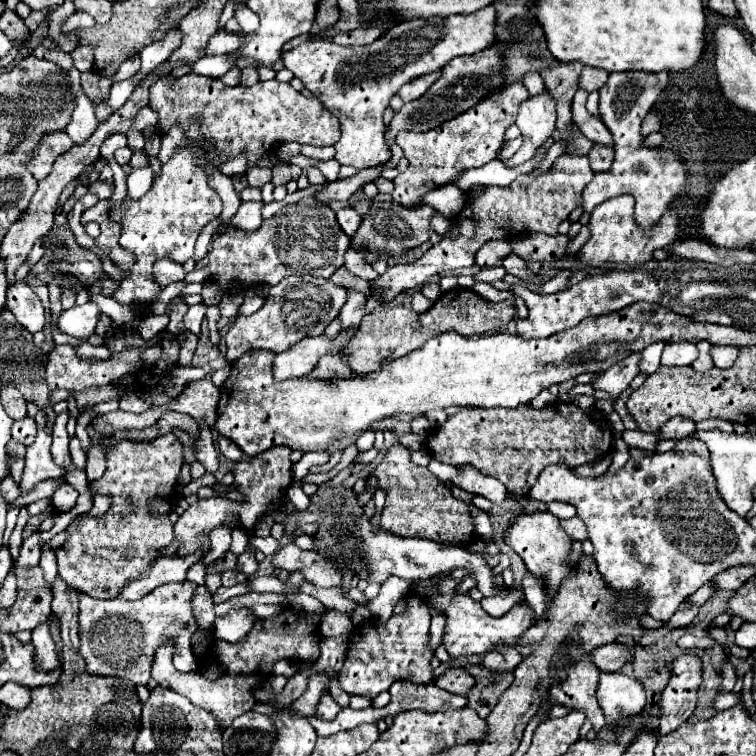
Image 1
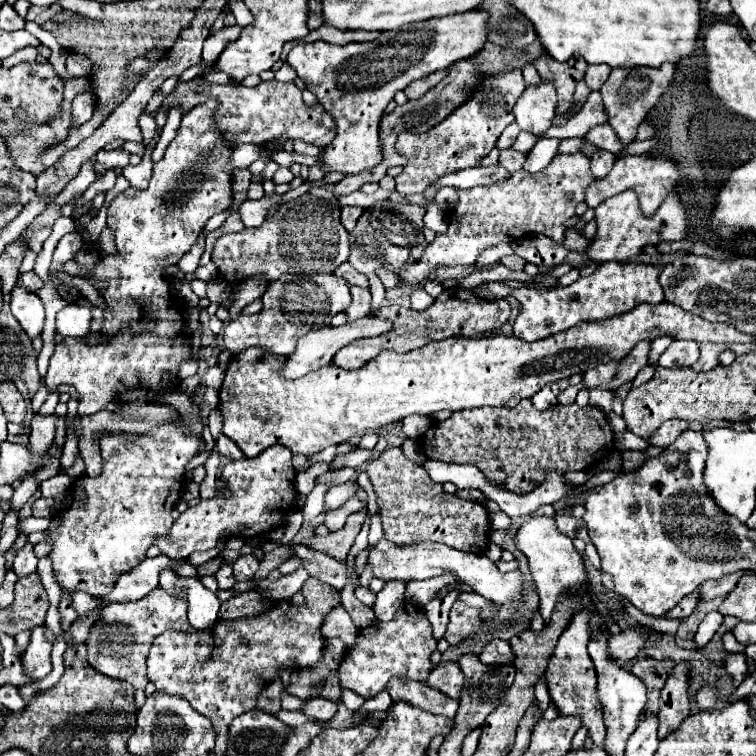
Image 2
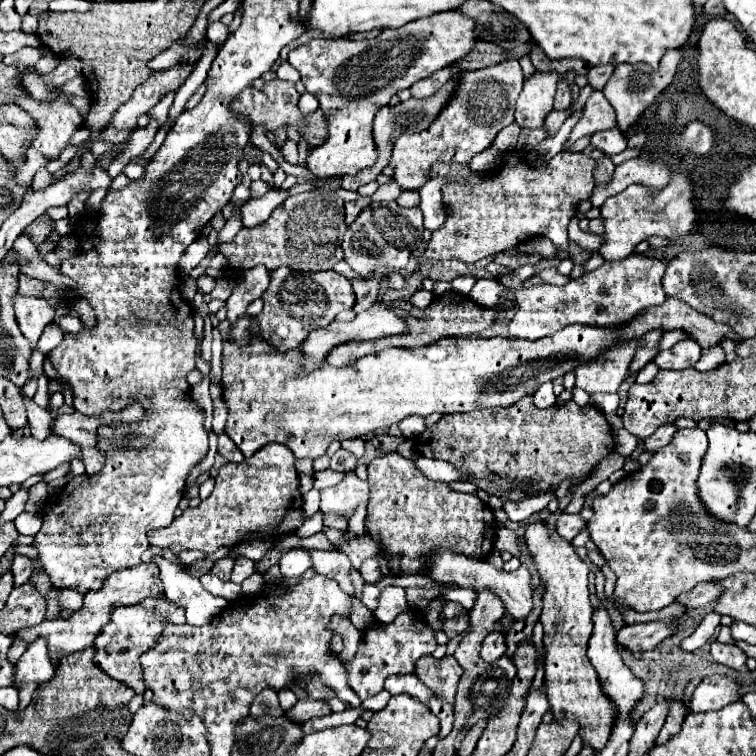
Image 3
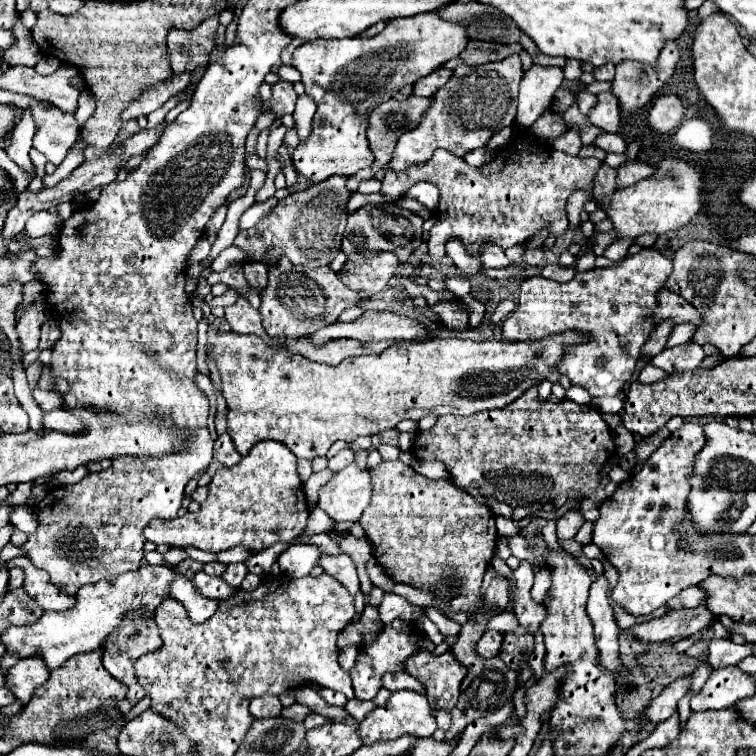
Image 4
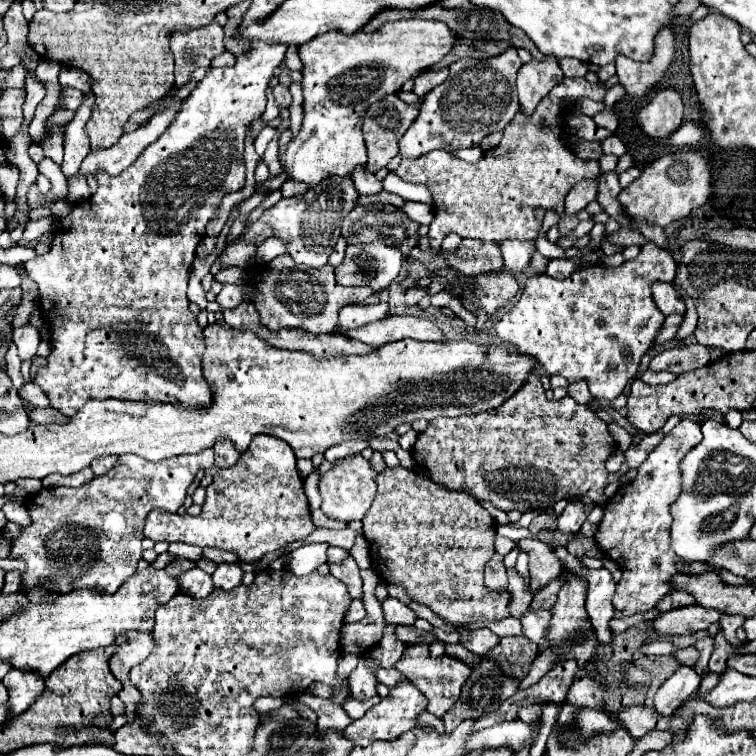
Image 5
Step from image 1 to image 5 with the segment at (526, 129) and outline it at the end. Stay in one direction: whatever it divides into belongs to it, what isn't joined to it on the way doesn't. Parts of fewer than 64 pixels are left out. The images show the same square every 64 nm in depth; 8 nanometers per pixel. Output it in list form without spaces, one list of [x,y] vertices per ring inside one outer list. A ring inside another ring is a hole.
[[[546,56],[544,60],[530,60],[528,64],[522,64],[516,80],[520,108],[526,114],[534,112],[536,104],[562,80],[564,80],[564,72],[560,70],[558,60],[554,56]]]

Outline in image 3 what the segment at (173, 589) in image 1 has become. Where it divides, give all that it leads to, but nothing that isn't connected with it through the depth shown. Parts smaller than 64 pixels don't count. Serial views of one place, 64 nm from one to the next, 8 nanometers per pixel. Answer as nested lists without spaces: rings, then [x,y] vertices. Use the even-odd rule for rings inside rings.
[[[60,589],[58,590],[58,606],[61,610],[68,609],[72,612],[82,608],[82,594],[74,592],[74,590]],[[166,598],[158,600],[144,600],[134,606],[120,606],[112,612],[112,622],[98,634],[96,638],[96,664],[114,680],[130,686],[136,694],[144,694],[146,686],[142,680],[142,670],[138,658],[150,650],[162,634],[164,622],[184,624],[184,608],[168,602]]]

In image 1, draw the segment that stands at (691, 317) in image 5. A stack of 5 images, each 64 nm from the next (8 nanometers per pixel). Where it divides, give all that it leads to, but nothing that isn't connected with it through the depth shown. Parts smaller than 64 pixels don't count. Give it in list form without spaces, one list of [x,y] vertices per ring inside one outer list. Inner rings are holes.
[[[654,342],[648,348],[644,348],[642,350],[644,356],[640,360],[640,372],[644,372],[644,374],[656,372],[658,366],[660,366],[660,356],[662,356],[664,348],[666,348],[666,342]]]

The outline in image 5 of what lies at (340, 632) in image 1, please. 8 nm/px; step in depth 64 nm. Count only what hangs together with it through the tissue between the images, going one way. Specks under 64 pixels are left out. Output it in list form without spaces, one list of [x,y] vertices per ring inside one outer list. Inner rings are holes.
[[[342,654],[340,664],[338,664],[338,680],[346,680],[348,674],[358,666],[358,656],[356,654]]]

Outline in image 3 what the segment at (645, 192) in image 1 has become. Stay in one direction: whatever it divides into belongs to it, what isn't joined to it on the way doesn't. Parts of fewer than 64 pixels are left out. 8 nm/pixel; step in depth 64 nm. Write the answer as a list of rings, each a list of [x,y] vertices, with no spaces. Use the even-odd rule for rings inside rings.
[[[668,50],[660,60],[660,70],[652,70],[652,66],[638,66],[638,64],[618,64],[616,66],[612,78],[604,86],[604,94],[616,110],[616,122],[622,132],[630,124],[634,124],[640,118],[640,114],[656,100],[656,96],[672,82],[678,62],[680,62],[680,50]],[[626,160],[620,166],[616,166],[616,172],[612,180],[606,186],[596,186],[590,202],[592,206],[602,206],[606,198],[626,190],[630,184],[644,184],[652,190],[660,190],[668,184],[670,172],[662,162],[646,162],[646,160]]]

